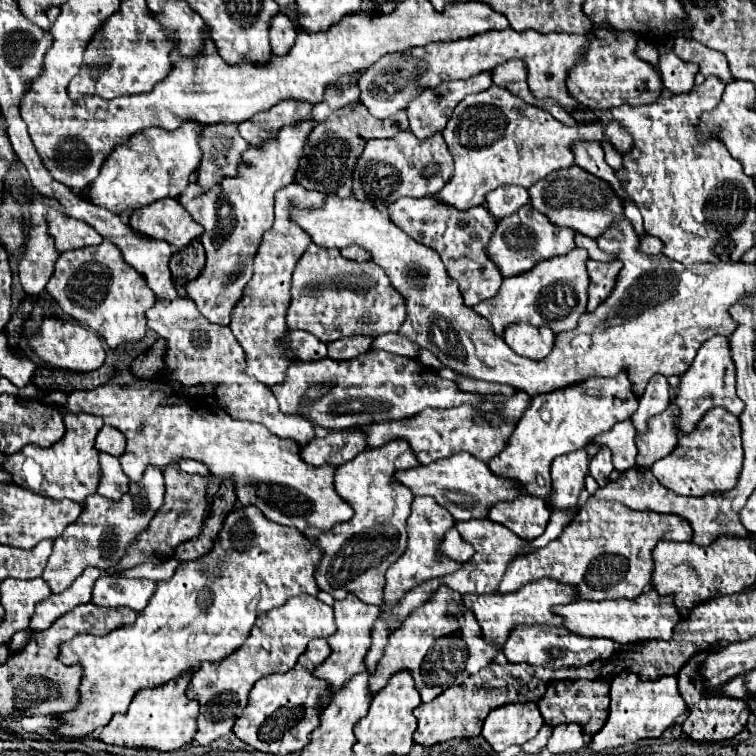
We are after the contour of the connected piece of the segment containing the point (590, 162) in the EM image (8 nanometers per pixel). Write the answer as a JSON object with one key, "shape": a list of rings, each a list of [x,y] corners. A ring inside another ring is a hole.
{"shape":[[[575,141],[571,149],[575,151],[575,163],[579,167],[583,167],[585,171],[593,173],[599,179],[605,179],[607,183],[611,183],[611,187],[615,189],[615,193],[619,197],[627,199],[627,195],[621,191],[615,171],[605,163],[605,153],[603,153],[603,147],[599,145],[599,141]]]}

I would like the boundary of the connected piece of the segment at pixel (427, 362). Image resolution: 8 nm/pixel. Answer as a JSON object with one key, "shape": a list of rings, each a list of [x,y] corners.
{"shape":[[[420,349],[420,355],[419,360],[421,360],[421,364],[425,365],[426,367],[435,368],[437,371],[441,371],[443,369],[443,365],[441,365],[441,362],[431,353],[430,351],[427,351],[427,349]]]}

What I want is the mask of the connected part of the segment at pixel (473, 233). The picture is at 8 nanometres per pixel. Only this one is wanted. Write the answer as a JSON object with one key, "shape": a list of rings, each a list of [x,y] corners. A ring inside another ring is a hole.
{"shape":[[[403,197],[389,205],[389,217],[409,237],[427,247],[433,247],[439,253],[447,273],[459,283],[467,305],[473,307],[475,303],[489,299],[499,291],[503,275],[487,255],[487,243],[495,233],[497,221],[491,219],[483,205],[471,207],[471,211],[455,211],[455,207],[443,207],[443,203],[435,203],[435,197]]]}

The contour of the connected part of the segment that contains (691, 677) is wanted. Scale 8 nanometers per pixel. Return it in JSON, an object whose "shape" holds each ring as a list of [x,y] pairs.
{"shape":[[[701,651],[699,655],[695,655],[693,659],[689,659],[689,663],[679,671],[677,679],[679,679],[679,693],[685,699],[687,707],[689,707],[689,715],[685,719],[685,723],[681,725],[683,731],[697,741],[721,741],[721,739],[729,739],[733,735],[737,735],[749,717],[749,707],[745,699],[737,699],[737,697],[725,697],[719,695],[721,691],[707,691],[705,689],[705,679],[701,675],[701,663],[707,657],[707,651]]]}

